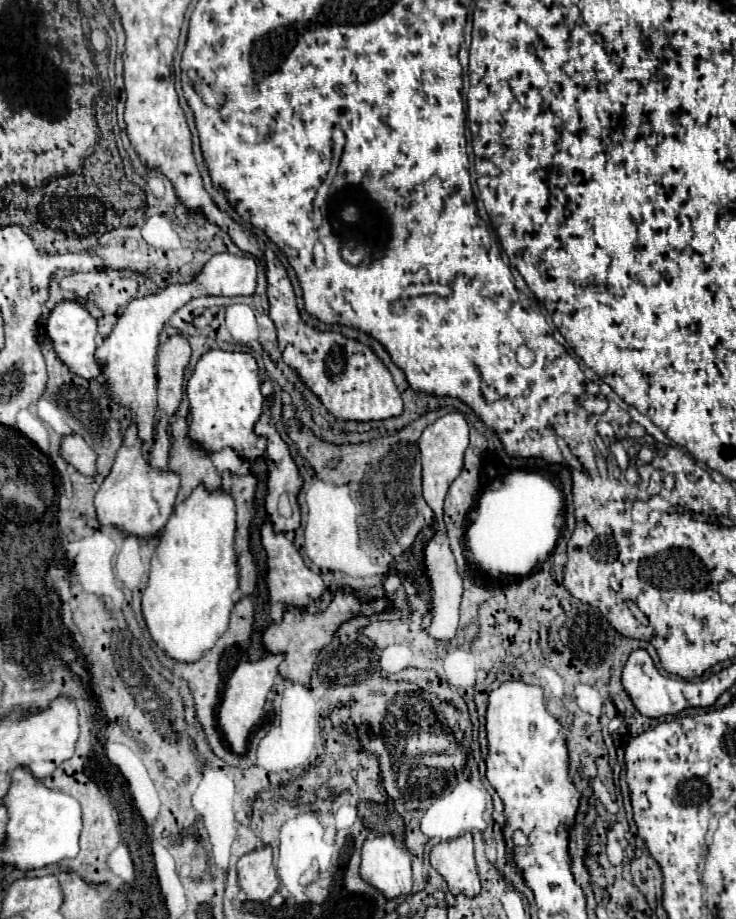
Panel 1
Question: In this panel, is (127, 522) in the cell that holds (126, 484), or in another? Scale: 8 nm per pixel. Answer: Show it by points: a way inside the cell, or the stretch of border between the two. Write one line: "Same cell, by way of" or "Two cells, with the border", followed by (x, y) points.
Same cell, by way of (125, 503)

